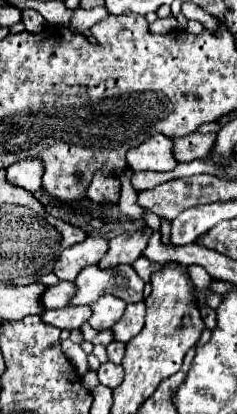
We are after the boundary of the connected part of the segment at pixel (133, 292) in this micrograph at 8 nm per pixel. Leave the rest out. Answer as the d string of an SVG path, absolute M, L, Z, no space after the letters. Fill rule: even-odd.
M121 264L117 268L101 270L97 266L87 266L79 272L75 280L75 296L69 300L71 306L93 304L103 294L113 294L125 302L141 302L143 300L143 286L145 282L137 276L137 272Z

